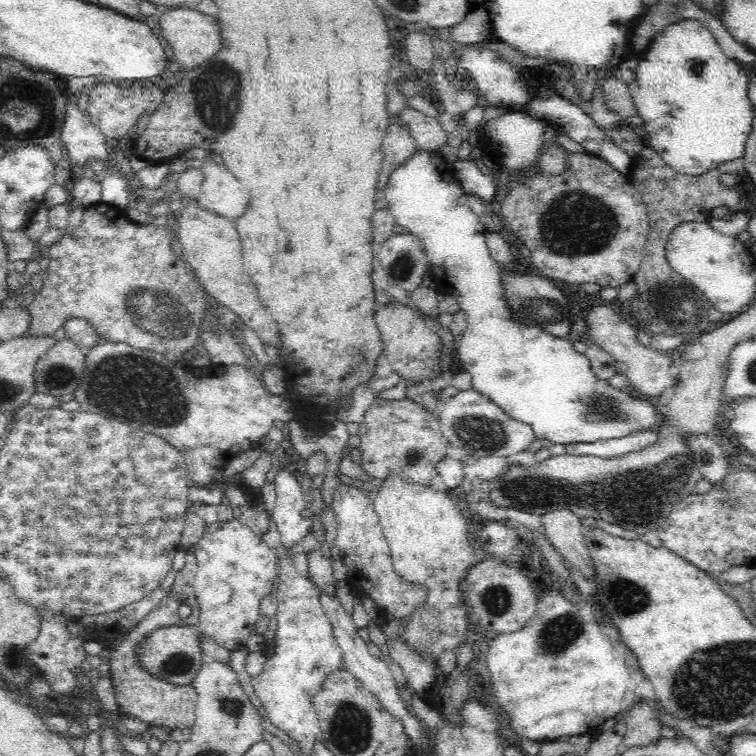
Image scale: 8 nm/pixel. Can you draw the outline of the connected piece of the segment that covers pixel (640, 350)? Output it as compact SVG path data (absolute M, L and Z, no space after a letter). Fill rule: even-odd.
M612 305L594 306L588 310L585 323L588 338L616 359L616 374L626 375L630 381L629 386L639 391L640 396L659 396L667 387L677 383L676 365L670 355L640 343L636 338L638 332L636 324L619 316L619 309L612 309Z

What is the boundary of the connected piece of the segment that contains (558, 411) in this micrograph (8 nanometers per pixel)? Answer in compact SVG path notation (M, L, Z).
M416 150L414 154L412 154L412 157L390 176L388 183L386 184L387 188L383 189L383 195L388 201L388 210L395 219L396 225L406 228L407 233L418 237L418 240L422 243L429 262L429 272L436 279L439 291L452 296L467 316L467 328L460 337L456 339L454 352L456 353L456 364L458 365L458 368L468 372L468 374L472 376L471 383L473 389L477 390L480 394L487 396L494 404L497 404L508 416L510 416L510 418L529 424L534 430L536 439L546 439L552 442L552 444L592 443L600 440L623 438L624 436L629 436L639 431L658 432L658 428L660 428L662 424L666 424L666 419L664 419L665 411L656 409L656 406L648 402L647 399L645 400L638 396L633 396L627 391L624 391L624 389L613 388L607 380L594 377L592 365L590 365L590 361L588 361L586 355L578 353L574 349L573 343L568 341L568 339L554 336L552 333L540 329L540 327L533 327L526 323L520 323L514 319L510 319L510 311L508 310L508 304L504 297L503 284L501 282L503 273L496 262L492 260L490 251L488 250L486 228L480 224L478 216L474 216L474 212L470 210L470 206L468 206L468 202L466 202L466 192L462 190L462 186L460 186L458 180L454 178L454 174L455 172L452 164L445 161L439 153Z

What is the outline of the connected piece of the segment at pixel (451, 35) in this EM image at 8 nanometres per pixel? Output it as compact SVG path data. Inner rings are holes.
M479 5L472 7L466 18L444 32L444 36L457 45L474 44L492 38L488 11Z

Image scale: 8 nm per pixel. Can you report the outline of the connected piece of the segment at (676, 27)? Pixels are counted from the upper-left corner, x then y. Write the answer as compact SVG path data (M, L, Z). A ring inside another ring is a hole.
M684 19L678 23L664 27L660 31L660 34L656 34L653 41L647 46L647 50L648 52L644 54L646 58L642 59L635 69L636 76L634 81L629 84L629 93L636 107L636 112L644 120L643 126L647 132L647 139L644 139L646 146L658 153L668 167L685 175L698 176L704 174L706 171L718 169L719 164L735 159L742 159L745 152L746 140L750 136L752 120L754 120L754 105L748 99L748 70L738 61L726 56L718 41L713 37L713 34L707 28L704 28L696 19Z

